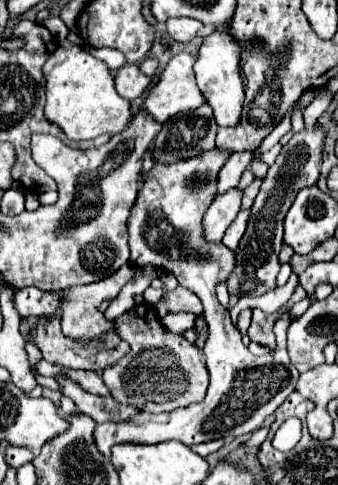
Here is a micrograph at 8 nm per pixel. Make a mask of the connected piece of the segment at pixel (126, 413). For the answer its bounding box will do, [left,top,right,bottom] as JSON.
[55,371,141,423]

